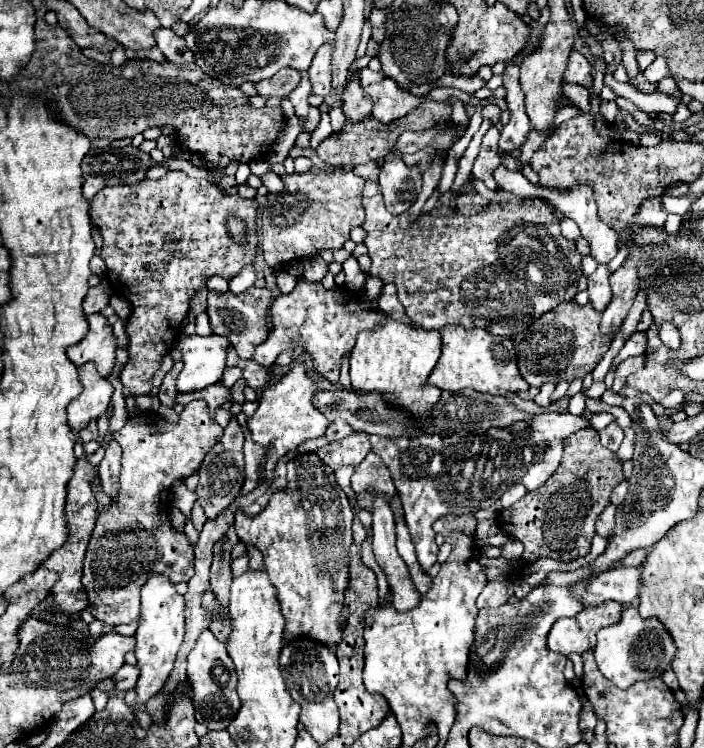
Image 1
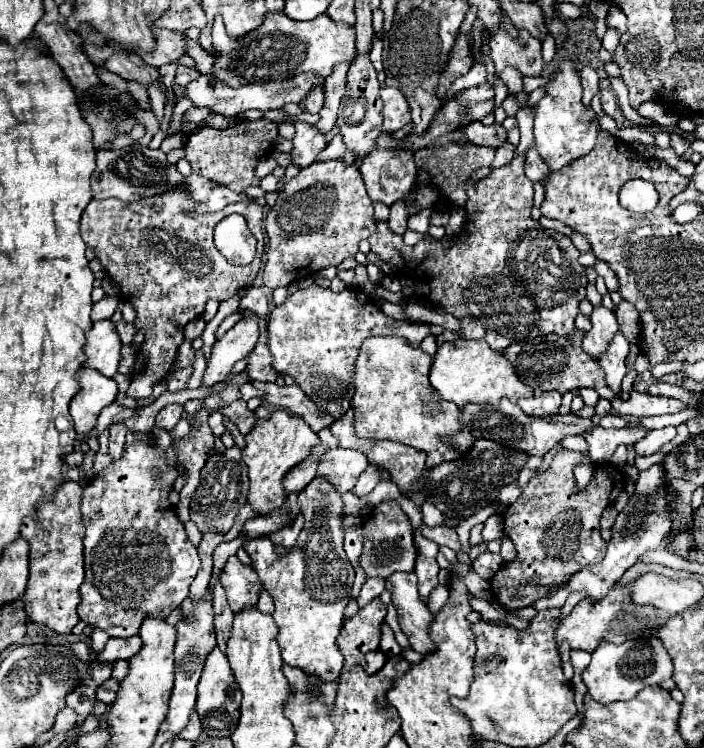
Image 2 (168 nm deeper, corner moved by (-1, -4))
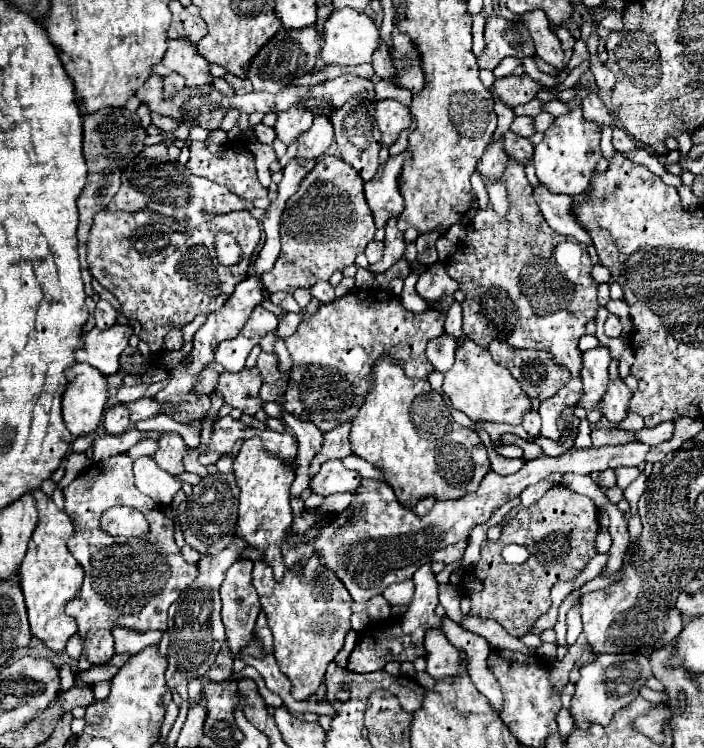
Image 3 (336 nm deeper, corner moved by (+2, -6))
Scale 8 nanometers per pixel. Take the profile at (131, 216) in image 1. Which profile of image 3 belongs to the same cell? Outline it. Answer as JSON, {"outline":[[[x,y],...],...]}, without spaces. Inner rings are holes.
{"outline":[[[101,210],[95,216],[89,234],[89,270],[93,278],[109,290],[119,302],[123,316],[141,324],[139,338],[145,340],[151,352],[163,350],[163,338],[173,328],[183,328],[197,314],[217,312],[235,286],[247,278],[251,254],[259,244],[259,222],[251,212],[231,212],[195,228],[185,228],[173,220],[149,224],[137,230],[131,212]],[[231,232],[243,250],[243,272],[237,266],[223,266],[215,254],[215,234]]]}

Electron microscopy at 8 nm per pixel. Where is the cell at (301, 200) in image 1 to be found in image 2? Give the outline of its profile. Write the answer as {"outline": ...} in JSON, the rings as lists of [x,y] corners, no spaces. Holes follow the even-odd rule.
{"outline":[[[326,160],[302,168],[300,174],[282,186],[276,204],[266,216],[270,240],[264,286],[270,290],[288,286],[302,268],[312,268],[312,272],[316,272],[326,266],[338,266],[344,258],[354,256],[358,252],[358,242],[374,234],[374,230],[374,208],[356,164]]]}

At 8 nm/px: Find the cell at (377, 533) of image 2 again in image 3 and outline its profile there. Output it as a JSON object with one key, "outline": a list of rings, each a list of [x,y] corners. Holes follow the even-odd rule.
{"outline":[[[625,444],[625,446],[599,446],[599,448],[567,448],[561,456],[551,458],[541,454],[535,460],[529,460],[519,472],[509,476],[499,476],[493,470],[483,478],[477,492],[467,494],[459,500],[435,502],[433,508],[419,518],[413,510],[403,508],[387,482],[381,480],[361,480],[351,504],[335,514],[331,520],[325,520],[315,538],[305,542],[289,542],[289,536],[295,532],[289,530],[281,540],[281,556],[287,568],[297,568],[299,562],[309,560],[313,554],[319,556],[321,566],[331,568],[337,578],[345,584],[355,602],[367,602],[373,596],[381,594],[387,586],[413,578],[413,572],[423,566],[429,556],[449,544],[469,538],[471,530],[487,522],[499,506],[519,496],[527,486],[537,484],[545,476],[559,472],[575,474],[593,474],[617,466],[639,466],[649,452],[649,444]]]}

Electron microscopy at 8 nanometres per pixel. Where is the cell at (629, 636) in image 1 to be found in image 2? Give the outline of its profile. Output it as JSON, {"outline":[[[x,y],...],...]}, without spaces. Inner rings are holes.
{"outline":[[[642,636],[634,640],[626,640],[622,644],[600,642],[592,654],[590,666],[584,670],[582,680],[588,688],[588,694],[602,704],[610,704],[616,700],[634,698],[644,686],[660,684],[672,676],[672,662],[666,654],[666,648],[656,636]]]}

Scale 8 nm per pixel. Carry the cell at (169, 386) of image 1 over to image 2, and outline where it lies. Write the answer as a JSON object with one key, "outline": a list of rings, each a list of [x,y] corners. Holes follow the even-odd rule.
{"outline":[[[168,404],[158,412],[156,426],[164,428],[164,430],[172,430],[176,426],[176,422],[180,420],[180,414],[182,414],[182,406],[180,404]]]}

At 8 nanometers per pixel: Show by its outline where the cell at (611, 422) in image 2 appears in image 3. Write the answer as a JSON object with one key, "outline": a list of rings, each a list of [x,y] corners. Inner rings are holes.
{"outline":[[[629,412],[627,414],[627,418],[619,424],[619,428],[623,428],[623,430],[641,430],[645,424],[643,424],[643,418],[639,416],[639,414],[633,414],[633,412]]]}

